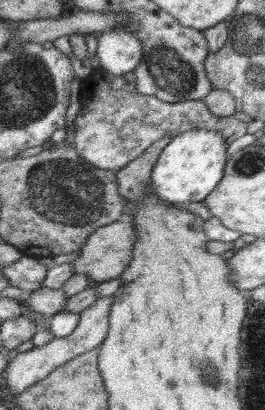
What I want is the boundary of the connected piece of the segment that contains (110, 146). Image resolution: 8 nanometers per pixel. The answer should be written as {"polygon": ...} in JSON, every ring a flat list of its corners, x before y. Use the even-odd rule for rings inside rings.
{"polygon":[[98,67,80,82,81,108,74,119,72,144,82,158,98,169,118,173,132,159,135,160,145,149,166,135,173,138,182,135,184,131,208,129,218,131,229,146,248,133,247,123,233,115,220,117,211,114,203,100,168,103,157,97,138,93,134,72,118,77]]}

